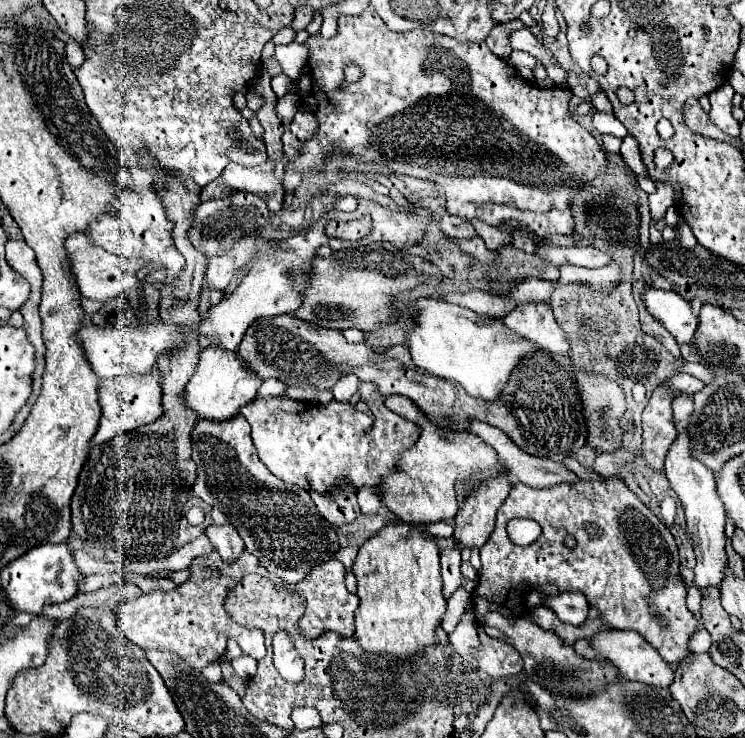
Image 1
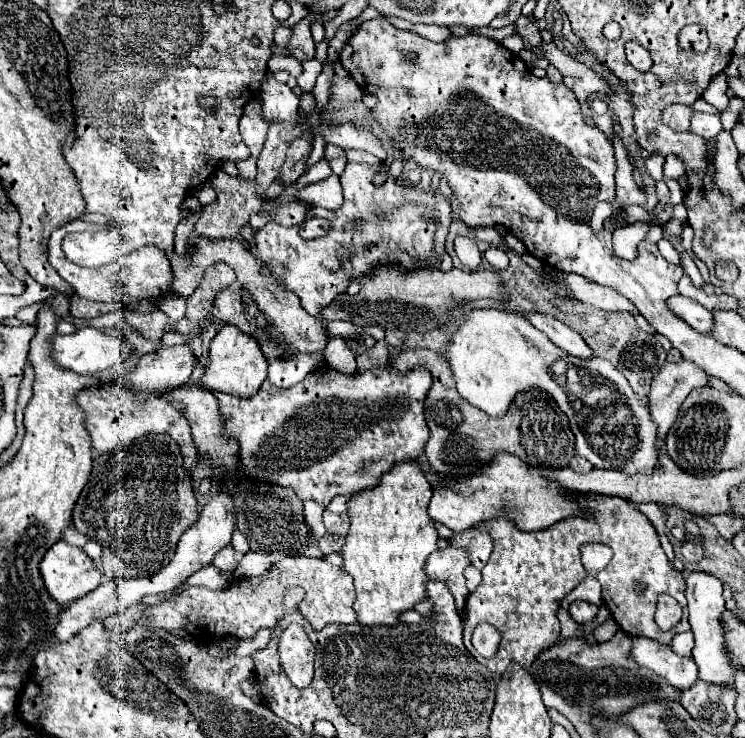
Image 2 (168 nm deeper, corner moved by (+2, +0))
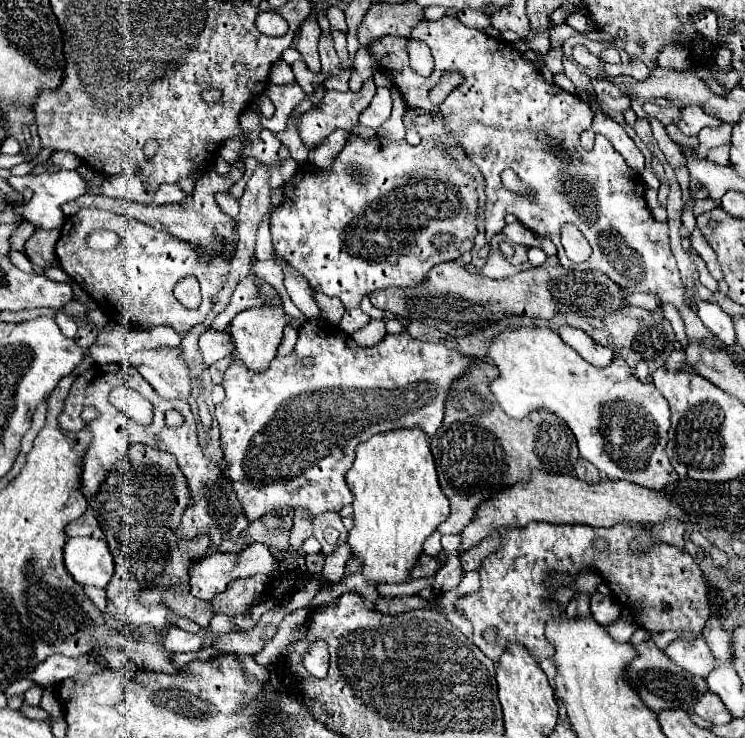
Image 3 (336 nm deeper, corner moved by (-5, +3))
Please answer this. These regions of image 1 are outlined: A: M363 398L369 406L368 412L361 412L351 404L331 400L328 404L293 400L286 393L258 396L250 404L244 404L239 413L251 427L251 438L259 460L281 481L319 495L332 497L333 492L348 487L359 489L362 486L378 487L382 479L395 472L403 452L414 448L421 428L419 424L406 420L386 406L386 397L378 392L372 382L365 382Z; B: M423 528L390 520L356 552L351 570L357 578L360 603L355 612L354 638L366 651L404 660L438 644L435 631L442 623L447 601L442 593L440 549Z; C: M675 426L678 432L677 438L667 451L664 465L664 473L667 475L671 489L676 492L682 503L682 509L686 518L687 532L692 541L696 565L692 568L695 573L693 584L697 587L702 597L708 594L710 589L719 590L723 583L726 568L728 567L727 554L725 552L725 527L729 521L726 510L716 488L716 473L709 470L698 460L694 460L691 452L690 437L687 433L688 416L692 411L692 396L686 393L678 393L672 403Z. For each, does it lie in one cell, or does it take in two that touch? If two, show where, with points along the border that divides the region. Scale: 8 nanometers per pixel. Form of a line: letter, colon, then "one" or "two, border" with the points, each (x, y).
A: one
B: one
C: one

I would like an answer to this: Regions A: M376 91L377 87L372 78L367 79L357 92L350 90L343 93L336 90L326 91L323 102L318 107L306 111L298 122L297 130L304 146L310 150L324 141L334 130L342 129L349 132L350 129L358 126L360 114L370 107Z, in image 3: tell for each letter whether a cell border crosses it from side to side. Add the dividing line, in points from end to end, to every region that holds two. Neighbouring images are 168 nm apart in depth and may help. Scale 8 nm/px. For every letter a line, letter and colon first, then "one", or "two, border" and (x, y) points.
A: one

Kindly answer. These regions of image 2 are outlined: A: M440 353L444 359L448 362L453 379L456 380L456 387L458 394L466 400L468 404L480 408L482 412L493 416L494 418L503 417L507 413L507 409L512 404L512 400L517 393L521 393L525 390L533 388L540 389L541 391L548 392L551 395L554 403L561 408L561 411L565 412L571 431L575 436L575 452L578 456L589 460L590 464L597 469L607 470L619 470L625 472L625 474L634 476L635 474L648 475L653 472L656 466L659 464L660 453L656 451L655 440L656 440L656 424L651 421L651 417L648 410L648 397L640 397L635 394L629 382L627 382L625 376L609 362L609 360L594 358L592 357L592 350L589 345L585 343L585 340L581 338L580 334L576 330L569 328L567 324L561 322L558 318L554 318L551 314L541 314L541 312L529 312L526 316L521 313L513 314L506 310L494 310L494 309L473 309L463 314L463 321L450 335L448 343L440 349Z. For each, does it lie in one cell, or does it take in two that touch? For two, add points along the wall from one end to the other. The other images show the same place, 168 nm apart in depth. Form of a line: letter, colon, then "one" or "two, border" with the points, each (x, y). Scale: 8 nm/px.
A: two, border (525, 316), (530, 323), (542, 331), (558, 347), (575, 356), (582, 358), (592, 357)

